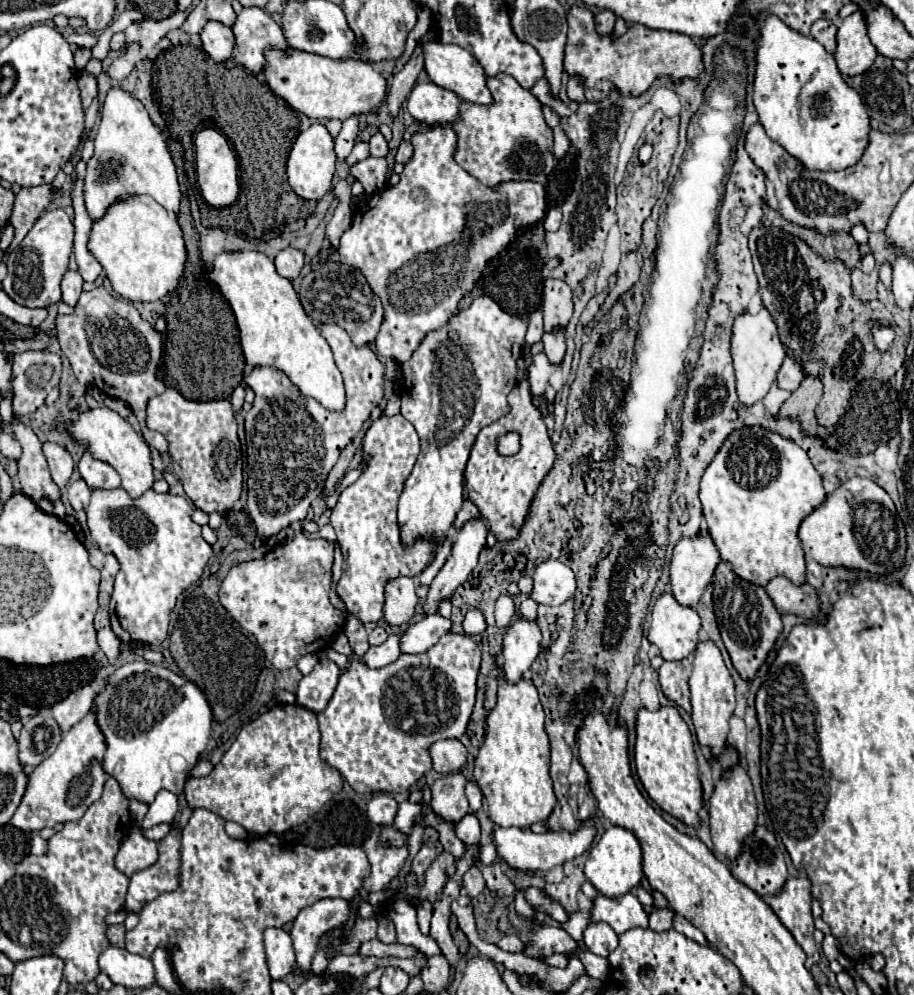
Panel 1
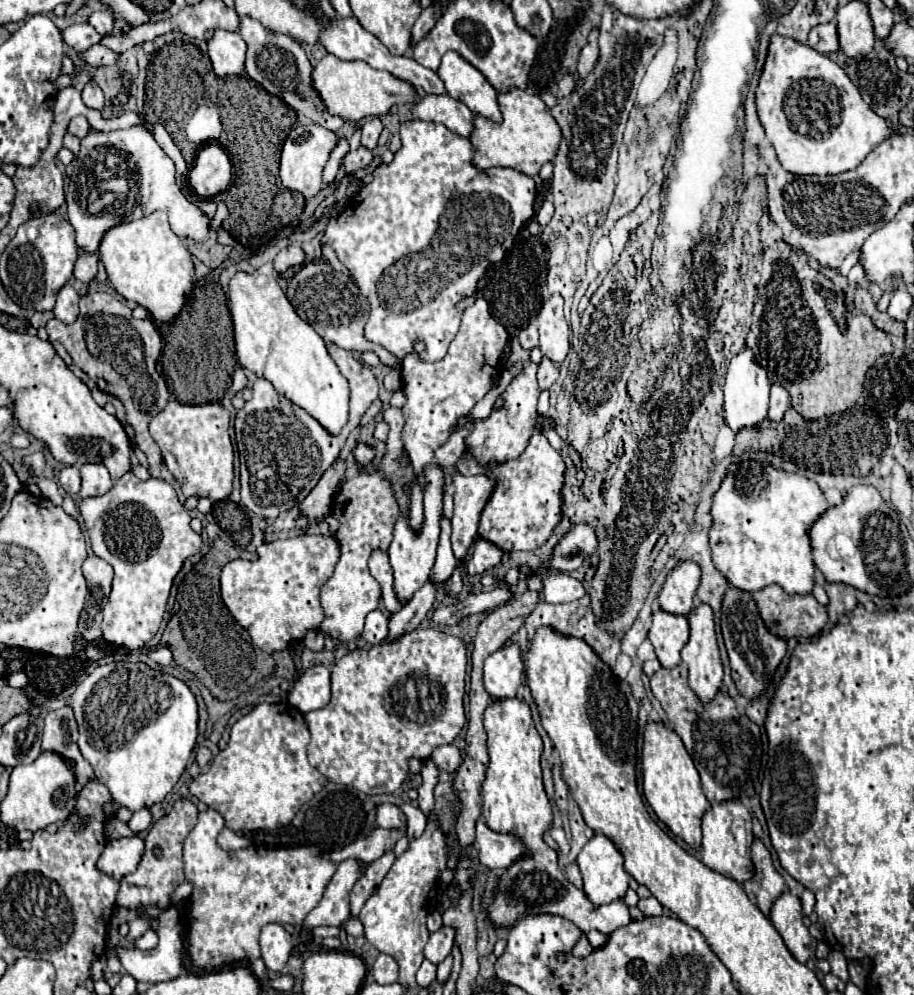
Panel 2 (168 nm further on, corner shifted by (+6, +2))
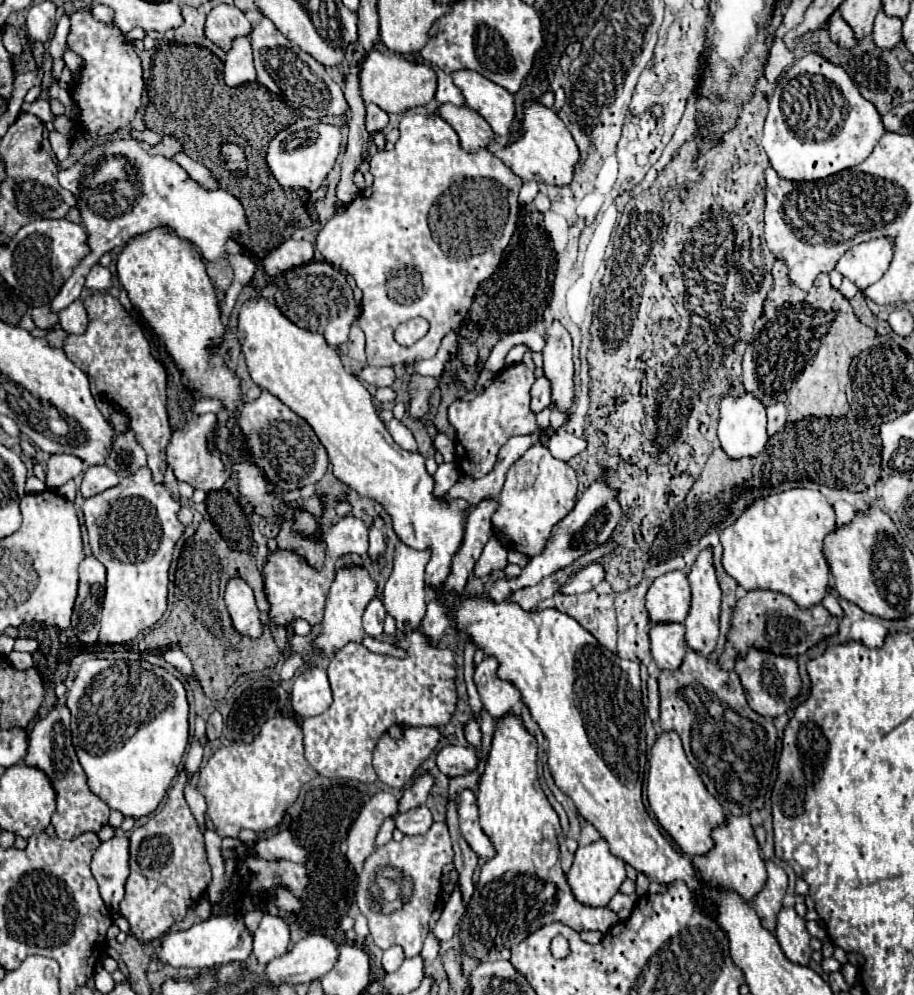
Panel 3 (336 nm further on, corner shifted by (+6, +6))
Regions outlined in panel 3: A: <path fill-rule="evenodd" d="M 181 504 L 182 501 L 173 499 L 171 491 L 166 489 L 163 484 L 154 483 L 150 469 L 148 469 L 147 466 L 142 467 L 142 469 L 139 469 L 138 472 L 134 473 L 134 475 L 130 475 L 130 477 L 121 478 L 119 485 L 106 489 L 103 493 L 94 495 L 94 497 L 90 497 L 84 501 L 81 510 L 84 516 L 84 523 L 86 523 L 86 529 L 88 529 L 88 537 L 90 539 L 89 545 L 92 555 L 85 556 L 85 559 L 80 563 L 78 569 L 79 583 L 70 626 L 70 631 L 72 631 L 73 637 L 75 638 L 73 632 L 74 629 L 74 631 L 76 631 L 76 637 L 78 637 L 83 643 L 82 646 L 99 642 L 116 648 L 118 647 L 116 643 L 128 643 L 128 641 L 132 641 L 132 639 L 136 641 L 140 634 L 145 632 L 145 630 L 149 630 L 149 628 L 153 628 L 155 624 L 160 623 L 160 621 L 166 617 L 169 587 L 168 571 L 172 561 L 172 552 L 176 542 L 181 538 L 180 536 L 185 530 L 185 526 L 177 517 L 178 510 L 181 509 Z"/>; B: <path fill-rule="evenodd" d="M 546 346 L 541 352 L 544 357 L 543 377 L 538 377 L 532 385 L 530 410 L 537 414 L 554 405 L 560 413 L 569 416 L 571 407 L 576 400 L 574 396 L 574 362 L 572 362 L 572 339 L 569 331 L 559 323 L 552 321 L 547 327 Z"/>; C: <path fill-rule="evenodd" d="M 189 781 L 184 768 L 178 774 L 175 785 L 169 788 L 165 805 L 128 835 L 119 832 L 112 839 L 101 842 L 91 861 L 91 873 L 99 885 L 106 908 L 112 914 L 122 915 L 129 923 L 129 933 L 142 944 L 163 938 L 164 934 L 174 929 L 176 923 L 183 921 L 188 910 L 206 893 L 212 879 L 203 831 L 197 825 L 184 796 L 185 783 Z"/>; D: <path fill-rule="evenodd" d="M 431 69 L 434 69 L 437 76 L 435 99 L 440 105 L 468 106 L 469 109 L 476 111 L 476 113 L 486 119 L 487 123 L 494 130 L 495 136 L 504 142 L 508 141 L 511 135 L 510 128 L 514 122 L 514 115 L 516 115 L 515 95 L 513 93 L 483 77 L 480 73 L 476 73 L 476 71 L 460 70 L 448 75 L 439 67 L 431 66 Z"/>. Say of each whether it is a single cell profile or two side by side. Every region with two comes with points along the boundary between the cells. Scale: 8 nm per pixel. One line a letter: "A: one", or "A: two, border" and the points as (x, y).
A: two, border (92, 554), (105, 569), (104, 596), (98, 622), (97, 641)
B: two, border (543, 377), (549, 382), (552, 404)
C: two, border (128, 835), (129, 874), (124, 883), (124, 894), (119, 903), (118, 912)
D: two, border (451, 75), (453, 82), (461, 91), (467, 105)

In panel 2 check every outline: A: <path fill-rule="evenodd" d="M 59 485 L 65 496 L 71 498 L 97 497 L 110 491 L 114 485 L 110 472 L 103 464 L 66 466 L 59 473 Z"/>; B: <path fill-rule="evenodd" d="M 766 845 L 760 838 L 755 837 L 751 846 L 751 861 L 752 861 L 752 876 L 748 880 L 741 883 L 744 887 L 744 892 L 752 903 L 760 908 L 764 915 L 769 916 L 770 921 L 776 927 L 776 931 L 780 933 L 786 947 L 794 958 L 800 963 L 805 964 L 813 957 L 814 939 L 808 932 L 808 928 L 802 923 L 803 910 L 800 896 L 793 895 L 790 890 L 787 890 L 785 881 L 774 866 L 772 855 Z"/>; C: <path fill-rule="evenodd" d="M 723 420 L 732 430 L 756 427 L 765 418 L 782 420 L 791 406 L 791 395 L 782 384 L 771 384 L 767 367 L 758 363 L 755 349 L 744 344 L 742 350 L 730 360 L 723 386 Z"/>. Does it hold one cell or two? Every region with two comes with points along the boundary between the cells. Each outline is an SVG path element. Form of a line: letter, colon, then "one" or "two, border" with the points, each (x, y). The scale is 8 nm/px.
A: two, border (79, 466), (80, 481), (79, 496)
B: two, border (786, 890), (771, 903), (769, 915)
C: two, border (771, 384), (768, 392), (767, 417)

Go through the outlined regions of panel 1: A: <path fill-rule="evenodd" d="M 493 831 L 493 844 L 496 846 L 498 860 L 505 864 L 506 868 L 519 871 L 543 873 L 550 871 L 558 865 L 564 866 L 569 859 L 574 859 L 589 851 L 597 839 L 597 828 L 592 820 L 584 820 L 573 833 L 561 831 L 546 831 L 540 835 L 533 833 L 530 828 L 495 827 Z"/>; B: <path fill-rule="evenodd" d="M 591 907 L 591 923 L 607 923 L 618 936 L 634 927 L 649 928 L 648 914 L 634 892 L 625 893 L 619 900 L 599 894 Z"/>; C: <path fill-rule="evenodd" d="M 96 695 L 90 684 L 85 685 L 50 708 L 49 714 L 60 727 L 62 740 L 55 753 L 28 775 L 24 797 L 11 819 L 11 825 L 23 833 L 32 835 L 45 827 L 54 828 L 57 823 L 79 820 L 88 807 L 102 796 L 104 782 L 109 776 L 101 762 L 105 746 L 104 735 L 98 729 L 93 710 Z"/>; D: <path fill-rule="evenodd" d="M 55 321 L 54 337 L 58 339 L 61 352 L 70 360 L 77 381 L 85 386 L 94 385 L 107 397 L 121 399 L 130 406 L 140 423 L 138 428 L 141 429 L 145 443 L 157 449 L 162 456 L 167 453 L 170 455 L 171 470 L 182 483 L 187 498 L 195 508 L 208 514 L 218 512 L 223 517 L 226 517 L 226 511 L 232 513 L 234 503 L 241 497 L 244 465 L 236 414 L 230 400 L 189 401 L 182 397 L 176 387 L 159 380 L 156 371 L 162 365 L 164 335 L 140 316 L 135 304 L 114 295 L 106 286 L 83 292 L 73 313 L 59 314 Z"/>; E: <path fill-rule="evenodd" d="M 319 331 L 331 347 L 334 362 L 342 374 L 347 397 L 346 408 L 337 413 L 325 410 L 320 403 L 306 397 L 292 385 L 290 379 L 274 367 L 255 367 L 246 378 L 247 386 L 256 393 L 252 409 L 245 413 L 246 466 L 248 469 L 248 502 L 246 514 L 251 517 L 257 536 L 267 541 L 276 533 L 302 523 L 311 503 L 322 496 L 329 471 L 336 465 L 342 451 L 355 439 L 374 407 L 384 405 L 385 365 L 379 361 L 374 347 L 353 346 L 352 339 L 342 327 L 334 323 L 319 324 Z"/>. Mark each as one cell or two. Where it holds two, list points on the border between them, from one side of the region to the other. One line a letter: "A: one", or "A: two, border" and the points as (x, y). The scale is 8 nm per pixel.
A: one
B: one
C: two, border (92, 710), (77, 723), (63, 734)
D: two, border (168, 386), (147, 403), (145, 418), (146, 424), (165, 438), (168, 452)
E: one

